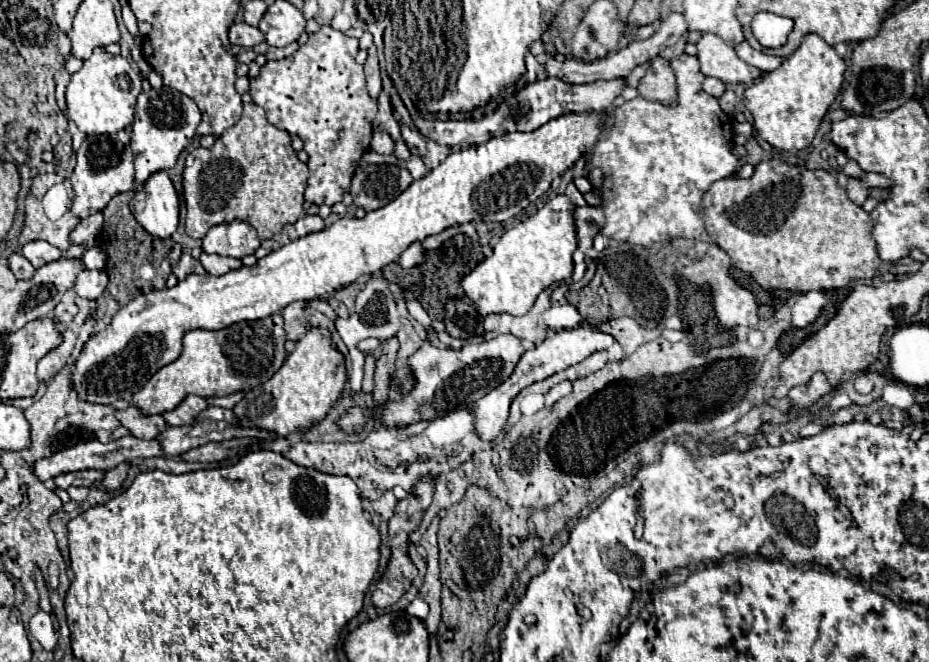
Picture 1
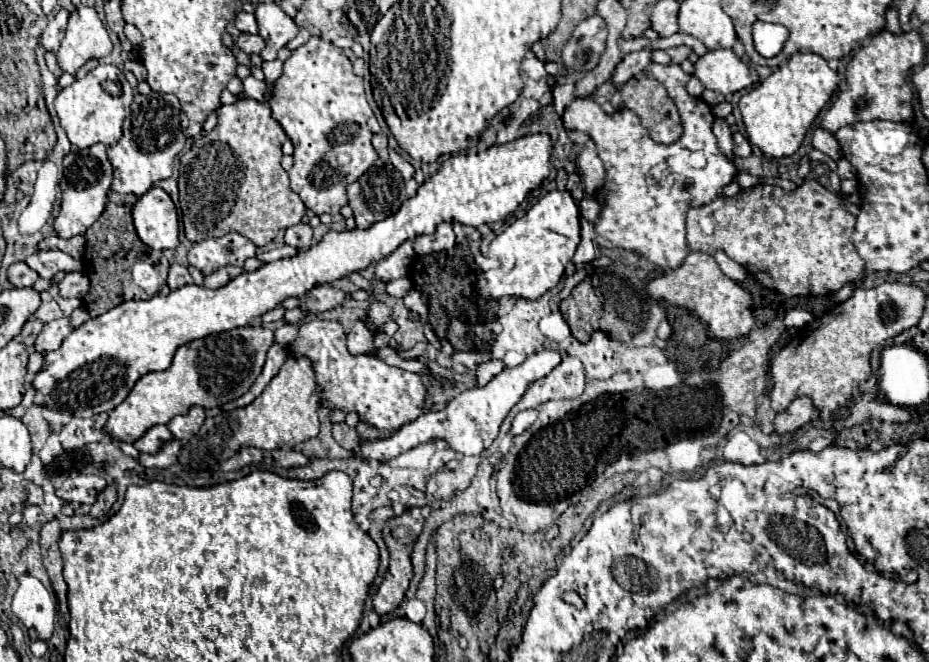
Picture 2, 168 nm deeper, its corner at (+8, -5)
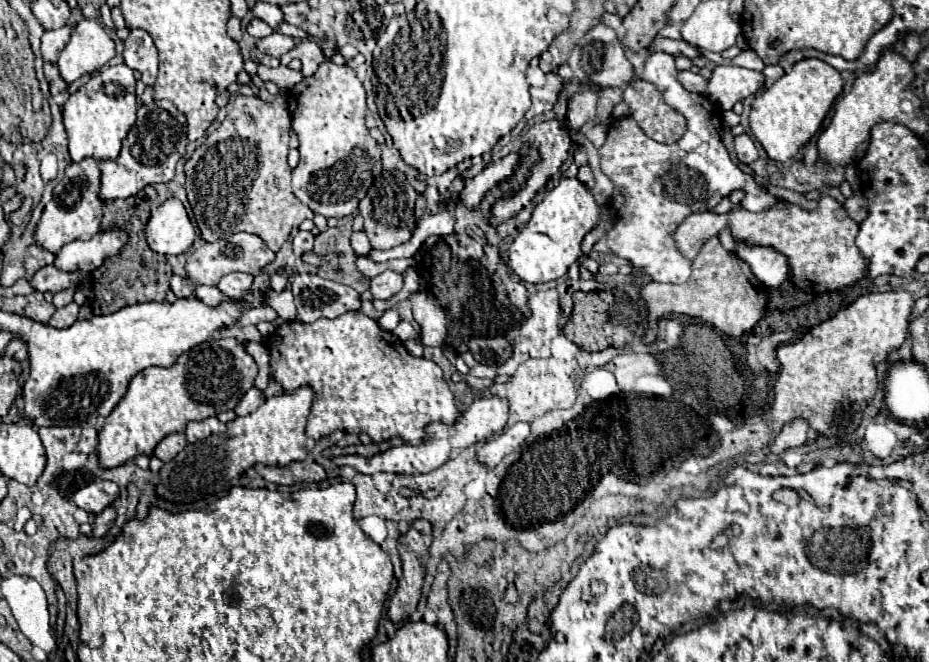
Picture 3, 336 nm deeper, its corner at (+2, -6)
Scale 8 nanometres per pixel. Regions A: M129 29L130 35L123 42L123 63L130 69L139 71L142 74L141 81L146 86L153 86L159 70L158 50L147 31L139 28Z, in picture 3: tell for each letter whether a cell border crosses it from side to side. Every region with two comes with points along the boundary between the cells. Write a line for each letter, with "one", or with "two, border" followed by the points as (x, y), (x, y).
A: one

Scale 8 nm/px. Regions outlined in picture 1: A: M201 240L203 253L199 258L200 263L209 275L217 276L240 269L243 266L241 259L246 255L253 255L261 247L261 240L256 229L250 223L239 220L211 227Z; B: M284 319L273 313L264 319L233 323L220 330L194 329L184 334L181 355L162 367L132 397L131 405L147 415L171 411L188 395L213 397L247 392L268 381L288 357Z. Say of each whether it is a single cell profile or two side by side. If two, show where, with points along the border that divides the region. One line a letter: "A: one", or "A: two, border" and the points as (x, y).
A: two, border (203, 252), (234, 256), (240, 260)
B: one

